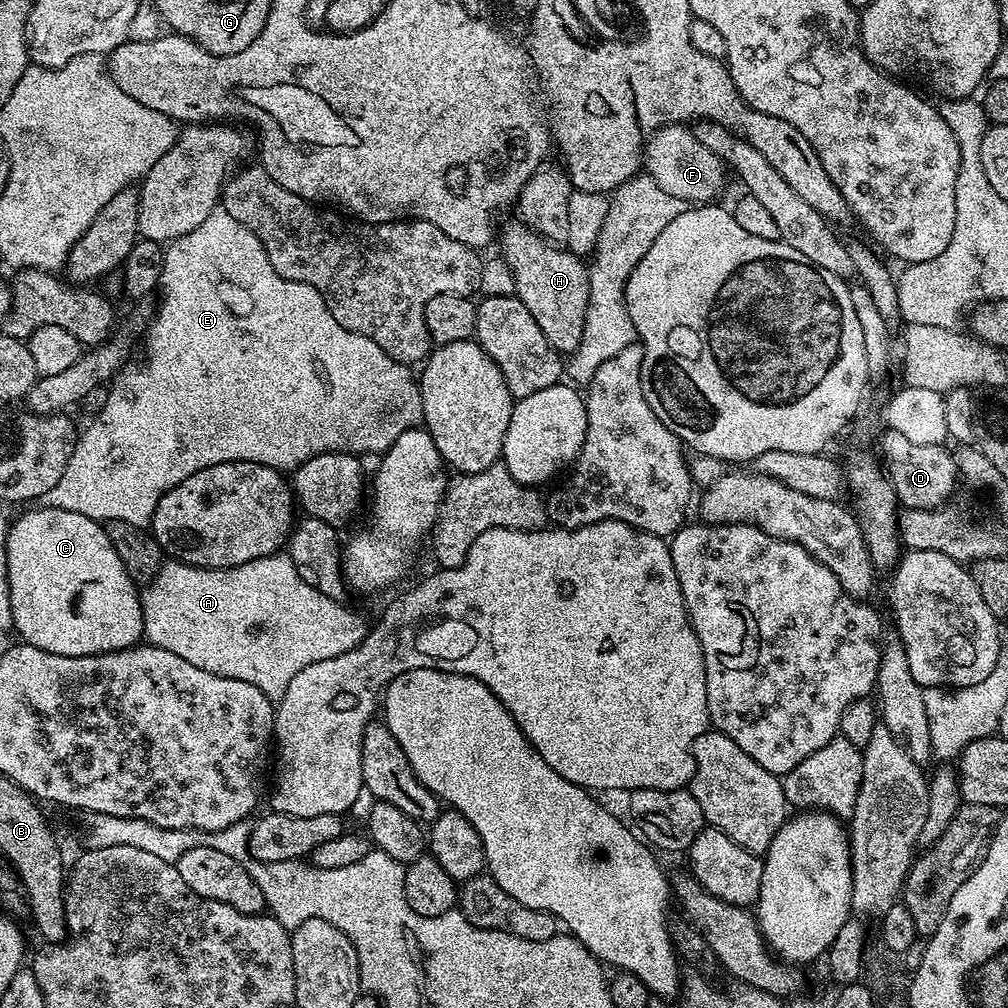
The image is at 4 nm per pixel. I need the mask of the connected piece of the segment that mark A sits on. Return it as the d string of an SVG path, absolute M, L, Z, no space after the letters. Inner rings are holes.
M281 550L266 558L254 558L245 564L233 568L196 568L192 564L182 564L178 560L169 559L161 563L158 574L151 584L143 589L140 605L142 606L142 622L144 623L143 639L147 643L158 646L162 650L171 650L178 654L178 658L186 658L198 670L210 670L210 674L218 674L226 678L238 678L238 682L250 682L250 686L258 686L265 692L268 699L278 702L282 694L286 694L286 686L290 686L294 674L306 666L314 666L314 662L322 662L322 658L338 658L338 654L346 654L346 650L354 650L364 641L364 635L369 630L369 625L356 612L343 608L329 593L316 587L313 582L306 582L298 570L294 570L294 562L287 551Z

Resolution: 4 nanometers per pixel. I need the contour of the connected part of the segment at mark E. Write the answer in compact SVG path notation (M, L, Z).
M217 206L213 212L206 214L206 222L202 222L202 226L194 226L190 234L171 241L165 248L168 249L164 252L164 265L160 268L160 304L158 300L158 307L146 333L148 353L141 364L129 363L121 368L107 385L108 393L104 396L100 413L89 422L85 432L83 429L77 435L74 454L70 454L70 462L66 462L66 470L62 470L58 486L54 486L54 490L47 494L46 500L51 507L74 510L74 514L86 514L86 518L91 520L121 520L130 522L130 526L147 529L160 499L174 490L178 482L186 482L190 474L198 474L198 470L206 470L222 462L258 462L262 466L294 470L311 456L323 452L383 454L395 442L398 434L423 425L420 385L413 369L390 358L390 354L386 354L386 350L382 350L378 342L354 330L346 330L346 326L342 326L342 322L338 322L338 318L330 314L322 294L314 285L282 278L282 274L278 274L278 270L270 266L270 258L266 258L266 250L260 239L249 228L242 226L242 222L237 222L231 214L226 214L223 206Z

